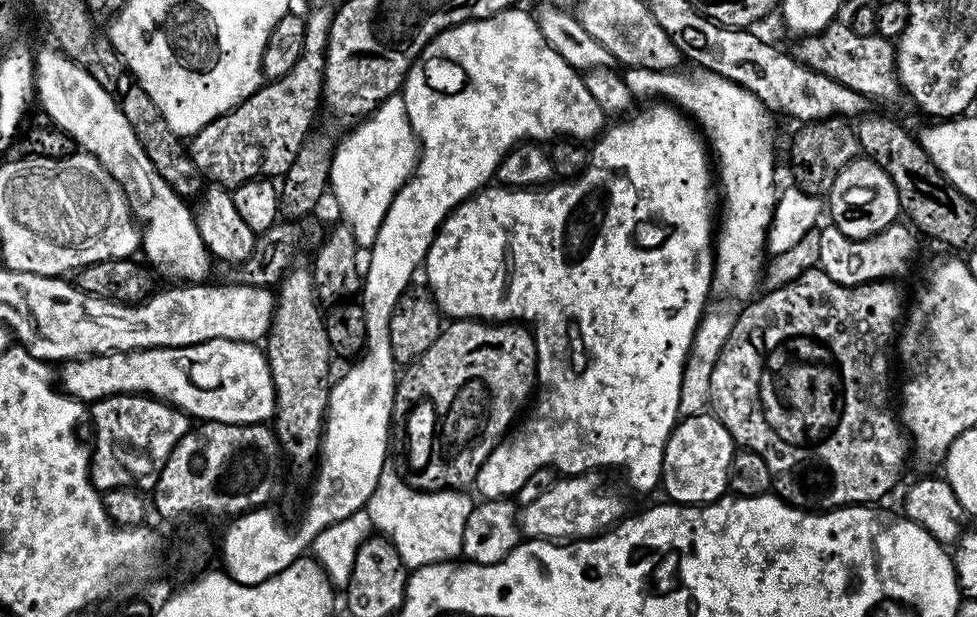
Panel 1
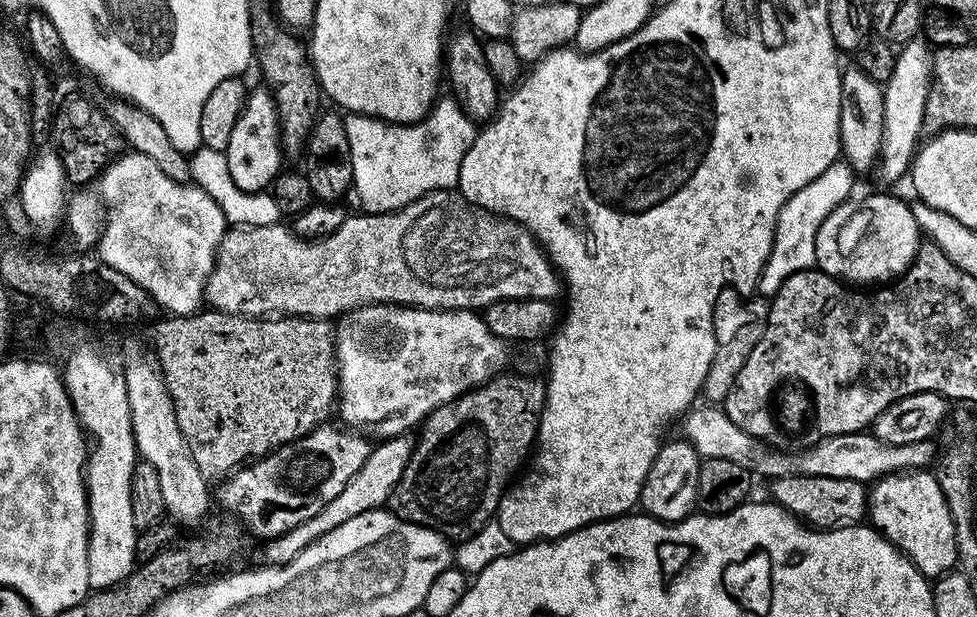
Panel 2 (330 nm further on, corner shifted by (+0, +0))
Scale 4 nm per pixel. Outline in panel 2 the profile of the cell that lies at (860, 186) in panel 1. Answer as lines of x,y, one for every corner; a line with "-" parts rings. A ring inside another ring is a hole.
859,66
845,67
840,74
840,150
853,173
877,167
884,137
884,89

